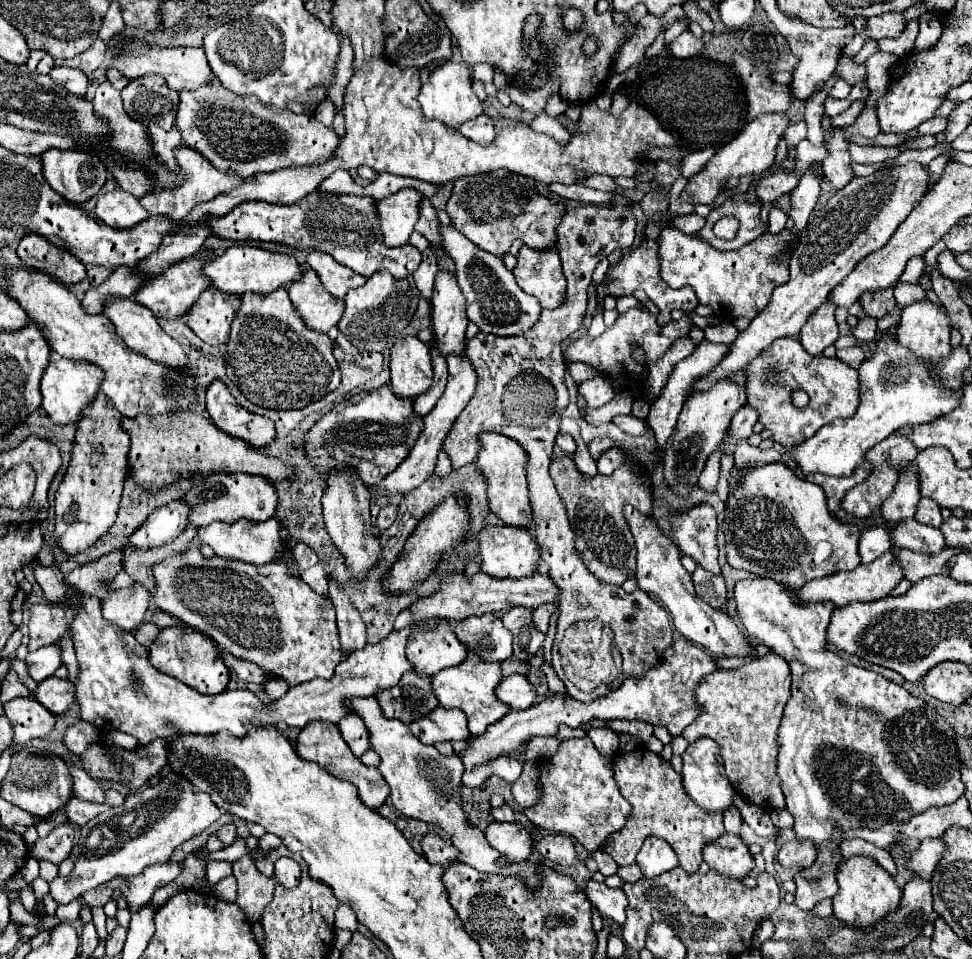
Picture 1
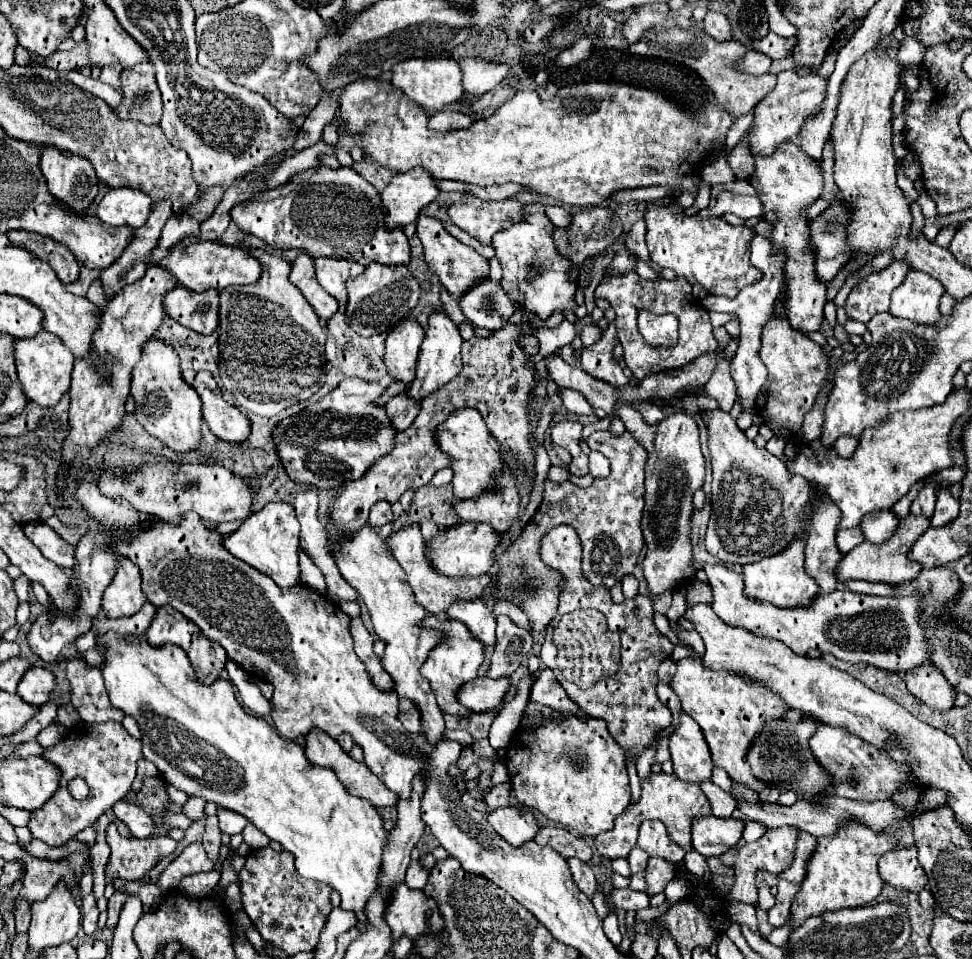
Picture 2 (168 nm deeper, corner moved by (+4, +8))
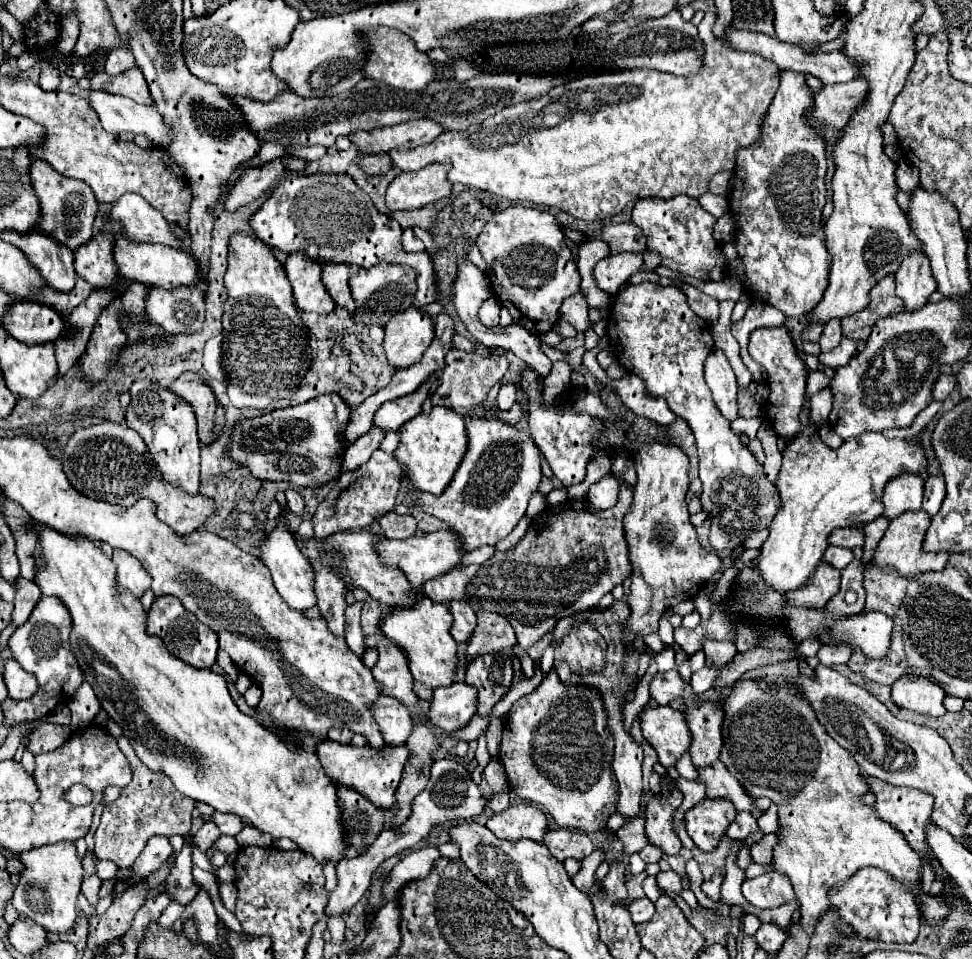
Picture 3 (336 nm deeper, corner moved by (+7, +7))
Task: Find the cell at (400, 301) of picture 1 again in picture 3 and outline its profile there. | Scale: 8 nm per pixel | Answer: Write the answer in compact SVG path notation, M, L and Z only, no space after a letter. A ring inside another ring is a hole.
M380 262L372 268L360 268L358 274L350 278L352 296L356 302L354 318L364 322L366 326L384 326L394 314L410 308L414 304L416 294L416 272L404 264L388 264Z

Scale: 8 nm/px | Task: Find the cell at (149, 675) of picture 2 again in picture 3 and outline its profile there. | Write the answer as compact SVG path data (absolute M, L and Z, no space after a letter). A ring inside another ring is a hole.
M40 524L34 532L40 544L34 582L44 596L54 596L68 608L72 616L70 650L76 656L84 680L94 688L108 716L122 728L122 734L130 740L136 756L150 770L170 776L176 790L188 798L206 802L218 812L236 814L272 838L290 838L320 864L326 860L340 862L342 852L346 852L348 846L340 822L338 796L318 754L278 740L252 716L238 710L222 674L196 670L194 666L180 662L180 658L168 654L162 638L146 634L144 606L138 598L132 598L128 590L118 586L116 564L92 540L84 536L70 538Z

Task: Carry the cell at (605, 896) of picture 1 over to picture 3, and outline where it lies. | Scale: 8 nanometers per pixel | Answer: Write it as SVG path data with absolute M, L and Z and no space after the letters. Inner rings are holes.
M644 896L644 898L638 898L634 900L630 906L630 916L632 916L632 922L634 924L640 924L640 922L648 922L652 916L654 916L654 904Z

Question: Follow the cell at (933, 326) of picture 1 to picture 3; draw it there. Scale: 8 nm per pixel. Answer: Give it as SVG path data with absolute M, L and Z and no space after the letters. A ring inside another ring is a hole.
M912 250L896 270L896 294L904 300L906 310L916 310L928 302L934 290L936 280L930 272L928 258L920 250Z

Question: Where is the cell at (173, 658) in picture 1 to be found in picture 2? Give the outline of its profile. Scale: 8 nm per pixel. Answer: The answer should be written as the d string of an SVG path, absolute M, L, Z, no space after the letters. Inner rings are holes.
M165 605L163 609L157 609L157 615L155 615L151 627L147 629L145 637L147 637L149 645L153 645L153 647L161 647L161 645L167 645L167 643L179 645L187 653L187 657L191 659L197 681L203 683L203 685L211 685L213 681L217 681L221 677L223 669L225 669L225 663L227 663L225 649L219 643L207 639L193 621L189 621L187 617L183 617L179 611L171 609L169 605Z

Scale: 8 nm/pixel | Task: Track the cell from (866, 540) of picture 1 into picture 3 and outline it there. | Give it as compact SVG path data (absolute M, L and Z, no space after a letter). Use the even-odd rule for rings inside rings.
M828 546L828 550L824 552L822 562L830 564L836 570L842 570L844 566L848 566L852 562L852 558L854 558L852 550L844 550L844 548L838 548L838 546Z

